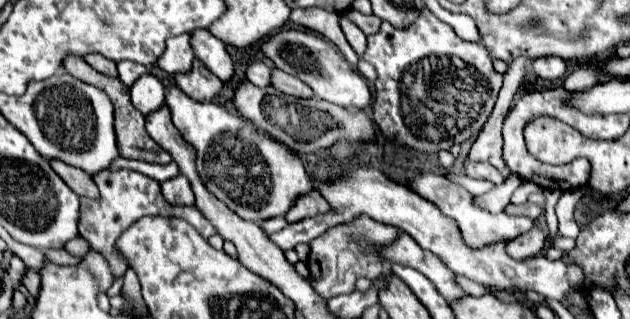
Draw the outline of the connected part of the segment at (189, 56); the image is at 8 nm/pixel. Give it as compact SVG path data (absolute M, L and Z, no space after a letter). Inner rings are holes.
M180 34L174 38L166 40L166 52L158 58L158 66L166 70L168 74L172 72L188 72L194 60L194 52L188 44L188 34Z

